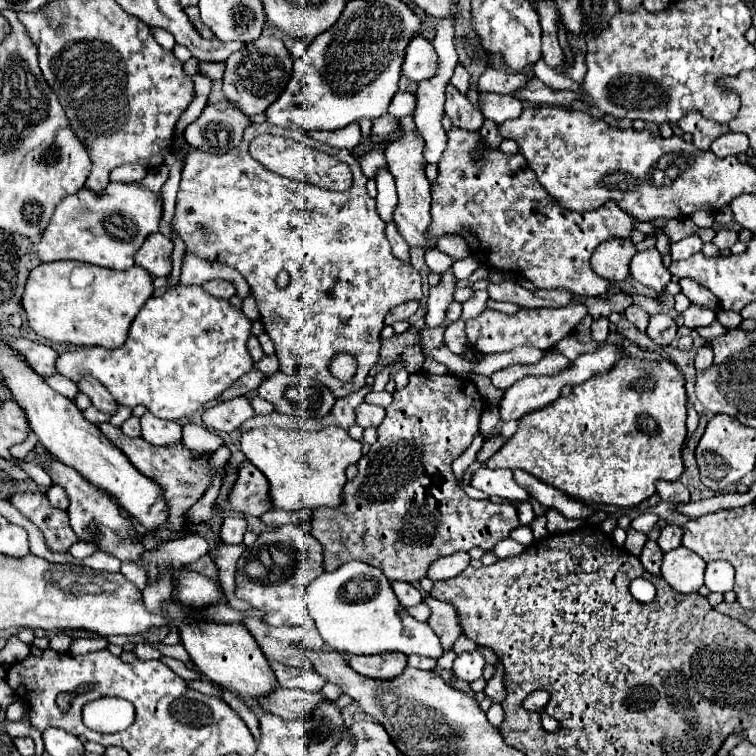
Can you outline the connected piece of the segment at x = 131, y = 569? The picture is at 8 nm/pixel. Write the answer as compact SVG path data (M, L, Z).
M122 564L122 570L120 570L130 582L136 584L136 588L142 592L144 586L146 586L146 572L142 568L138 568L136 564Z

